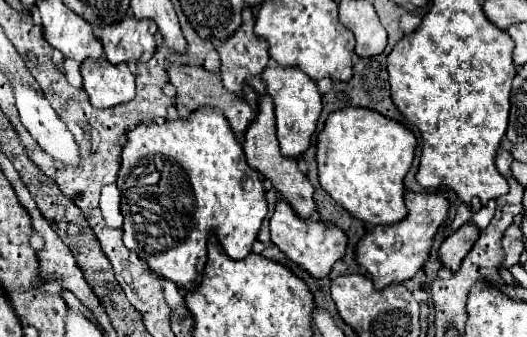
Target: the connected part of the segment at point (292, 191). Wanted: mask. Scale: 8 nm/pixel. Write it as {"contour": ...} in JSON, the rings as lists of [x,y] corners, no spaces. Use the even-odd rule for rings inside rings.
{"contour":[[[271,95],[259,97],[257,117],[251,121],[251,125],[247,127],[247,131],[243,135],[243,151],[245,151],[247,163],[251,167],[259,169],[259,173],[263,177],[269,177],[273,181],[279,195],[285,197],[285,201],[295,209],[295,213],[299,213],[299,217],[311,217],[313,215],[313,211],[315,211],[313,185],[309,183],[307,175],[297,167],[295,157],[289,159],[289,157],[281,155],[281,149],[279,149],[279,143],[277,143],[277,127],[275,127],[275,111],[273,111]]]}

